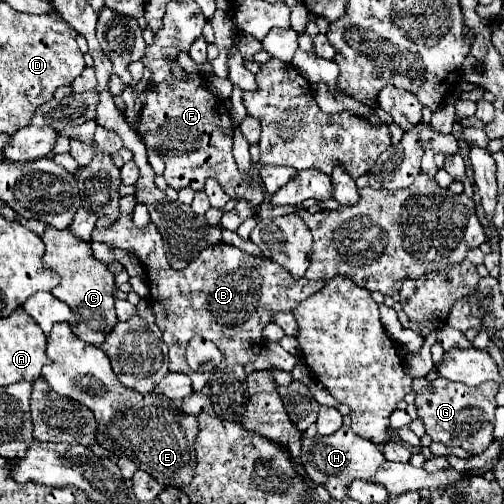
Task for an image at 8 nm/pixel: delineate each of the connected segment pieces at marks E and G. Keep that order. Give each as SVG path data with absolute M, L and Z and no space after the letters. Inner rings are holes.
M58 323L52 327L48 335L48 359L50 363L42 369L42 377L48 381L48 385L60 393L66 395L82 405L86 405L96 421L98 421L98 443L112 451L118 457L128 457L138 465L138 469L150 473L158 483L162 485L174 485L182 487L188 485L194 479L194 467L196 467L196 453L194 443L198 437L198 419L192 415L184 415L176 403L172 403L168 397L158 397L156 393L140 395L134 389L124 387L116 373L110 367L110 359L100 347L94 347L90 343L80 341L74 337L70 327L66 323Z
M438 377L436 381L432 381L432 389L420 389L416 393L416 409L432 441L440 441L444 445L458 445L472 455L480 455L492 443L496 401L494 387L490 385L470 389L468 385L458 385L454 381ZM466 423L470 423L470 429L464 429Z

